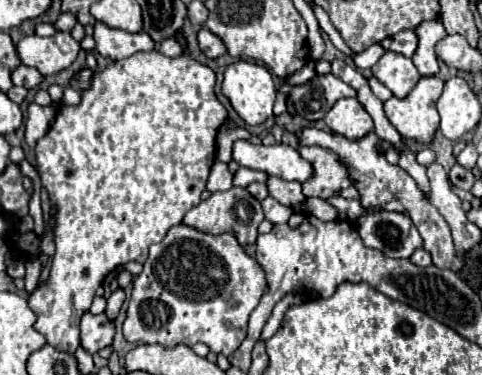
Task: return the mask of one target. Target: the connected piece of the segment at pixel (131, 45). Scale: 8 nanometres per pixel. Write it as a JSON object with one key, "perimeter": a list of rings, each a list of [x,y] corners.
{"perimeter":[[[96,22],[94,28],[94,40],[96,40],[96,52],[112,62],[120,58],[128,58],[140,50],[154,50],[156,42],[148,38],[146,32],[124,32],[124,30],[114,30],[108,28],[102,22]]]}

